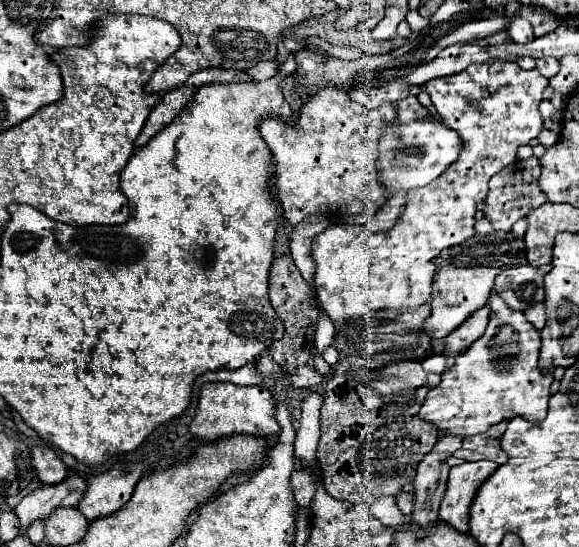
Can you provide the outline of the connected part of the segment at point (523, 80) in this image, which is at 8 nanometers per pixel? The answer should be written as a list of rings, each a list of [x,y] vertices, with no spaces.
[[[495,62],[495,64],[473,64],[455,76],[443,76],[429,80],[421,86],[431,96],[443,124],[455,130],[463,138],[463,154],[451,164],[435,182],[425,188],[409,192],[409,202],[403,212],[401,222],[389,232],[365,232],[365,226],[345,226],[333,224],[321,232],[311,244],[311,258],[315,266],[315,290],[319,306],[335,322],[349,318],[365,318],[379,310],[407,310],[429,302],[432,291],[432,278],[436,267],[431,263],[441,250],[463,244],[475,234],[475,206],[485,200],[489,188],[487,182],[493,174],[501,172],[507,164],[517,158],[517,148],[529,144],[543,130],[543,118],[539,114],[539,102],[543,100],[543,90],[547,88],[547,78],[539,70],[523,70],[515,62]]]

